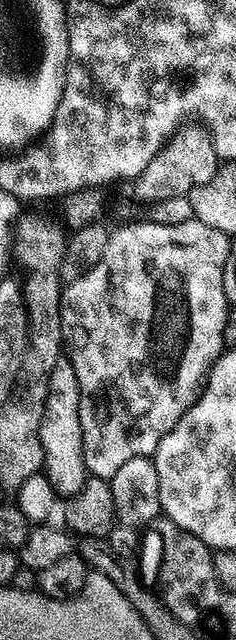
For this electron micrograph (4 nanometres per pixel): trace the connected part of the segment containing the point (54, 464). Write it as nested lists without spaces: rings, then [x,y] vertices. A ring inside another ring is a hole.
[[[60,355],[50,365],[47,381],[49,392],[43,400],[42,417],[38,434],[43,452],[41,470],[45,478],[52,485],[56,495],[73,497],[82,489],[87,473],[85,471],[84,456],[82,454],[81,423],[78,418],[78,402],[81,400],[81,391],[78,388],[78,379],[69,358]]]

